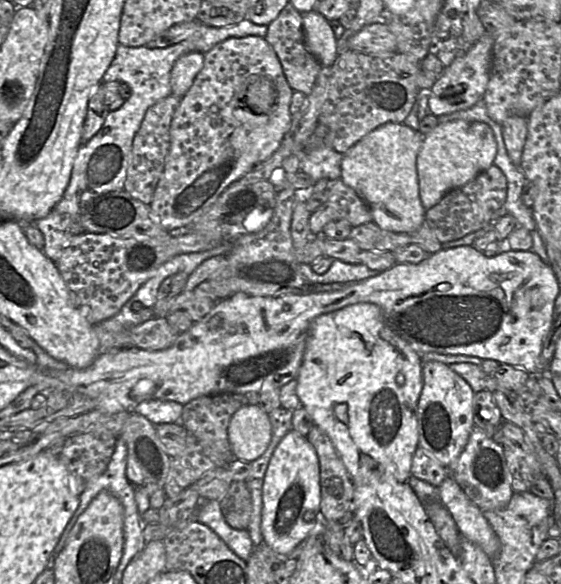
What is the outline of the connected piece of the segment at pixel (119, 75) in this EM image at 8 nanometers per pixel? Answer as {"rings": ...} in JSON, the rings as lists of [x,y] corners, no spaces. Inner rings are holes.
{"rings":[[[244,19],[236,25],[223,28],[200,25],[192,37],[166,48],[150,49],[147,46],[118,45],[115,57],[103,75],[103,81],[127,84],[131,88],[131,96],[119,109],[110,111],[101,130],[80,146],[62,199],[45,218],[35,222],[44,236],[43,252],[50,260],[57,262],[73,237],[85,232],[81,224],[81,214],[87,203],[103,194],[124,189],[134,136],[148,108],[172,94],[170,76],[177,59],[193,51],[205,54],[216,44],[229,38],[247,36],[264,38],[267,30],[268,26],[255,25]]]}

